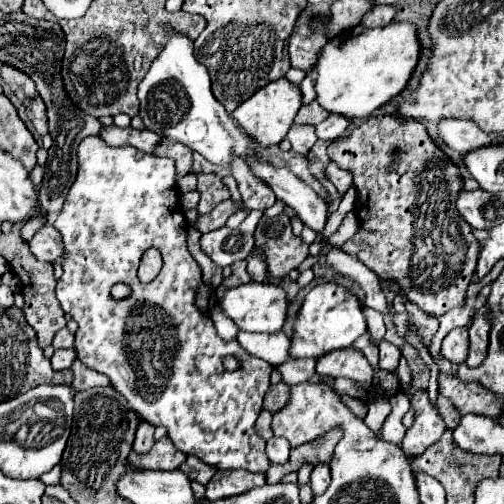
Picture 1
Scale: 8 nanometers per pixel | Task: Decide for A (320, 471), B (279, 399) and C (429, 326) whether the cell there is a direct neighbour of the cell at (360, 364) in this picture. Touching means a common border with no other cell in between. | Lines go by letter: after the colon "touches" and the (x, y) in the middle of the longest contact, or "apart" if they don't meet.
A: apart
B: apart
C: apart

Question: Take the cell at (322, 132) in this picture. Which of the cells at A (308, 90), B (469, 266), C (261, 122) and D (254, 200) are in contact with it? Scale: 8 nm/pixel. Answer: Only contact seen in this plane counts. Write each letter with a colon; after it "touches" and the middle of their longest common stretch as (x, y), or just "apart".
A: apart
B: touches (341, 136)
C: apart
D: apart

